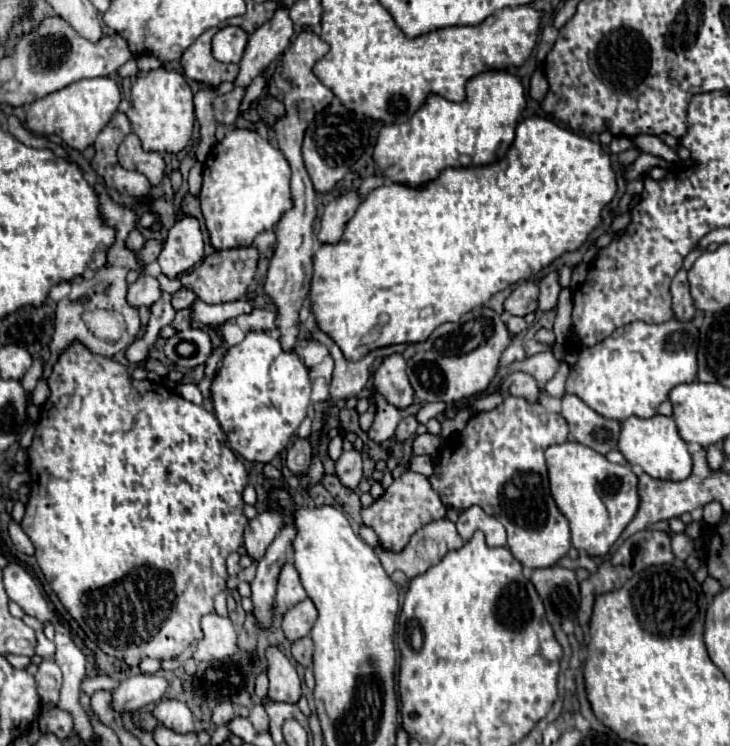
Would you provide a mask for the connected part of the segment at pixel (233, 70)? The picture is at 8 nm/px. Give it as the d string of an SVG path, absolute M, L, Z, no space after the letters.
M216 29L206 31L206 35L200 35L194 45L190 45L180 63L184 69L184 75L188 79L194 79L202 85L218 87L222 81L232 81L238 77L238 65L224 65L214 59L212 55L212 37L216 35Z

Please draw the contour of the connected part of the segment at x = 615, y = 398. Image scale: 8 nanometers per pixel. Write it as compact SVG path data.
M670 319L662 325L648 325L636 321L624 329L618 329L614 335L606 337L602 343L588 347L580 353L576 365L570 367L566 381L566 393L580 397L588 407L598 411L606 419L626 421L628 417L648 419L658 413L662 401L668 399L668 393L680 383L692 383L696 379L696 351L698 351L698 329L694 323L678 323Z

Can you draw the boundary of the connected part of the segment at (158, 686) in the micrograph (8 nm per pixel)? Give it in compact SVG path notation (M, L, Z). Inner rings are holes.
M134 675L124 679L116 691L112 691L112 709L120 715L134 713L140 707L158 701L168 683L160 675Z

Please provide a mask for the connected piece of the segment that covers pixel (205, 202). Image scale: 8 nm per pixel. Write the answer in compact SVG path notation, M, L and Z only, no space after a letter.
M234 129L214 145L204 163L200 203L214 249L250 247L258 233L272 229L280 215L292 207L290 167L286 157L256 131Z

